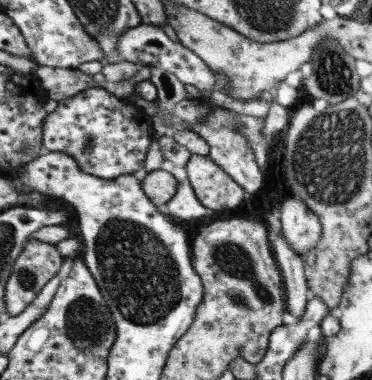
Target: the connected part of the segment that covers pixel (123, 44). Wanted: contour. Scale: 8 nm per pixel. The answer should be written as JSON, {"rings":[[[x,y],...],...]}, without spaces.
{"rings":[[[139,24],[128,28],[128,31],[116,40],[115,50],[118,57],[124,61],[169,71],[180,83],[193,85],[200,92],[215,89],[215,79],[211,69],[192,51],[182,47],[180,42],[171,41],[160,26]]]}

